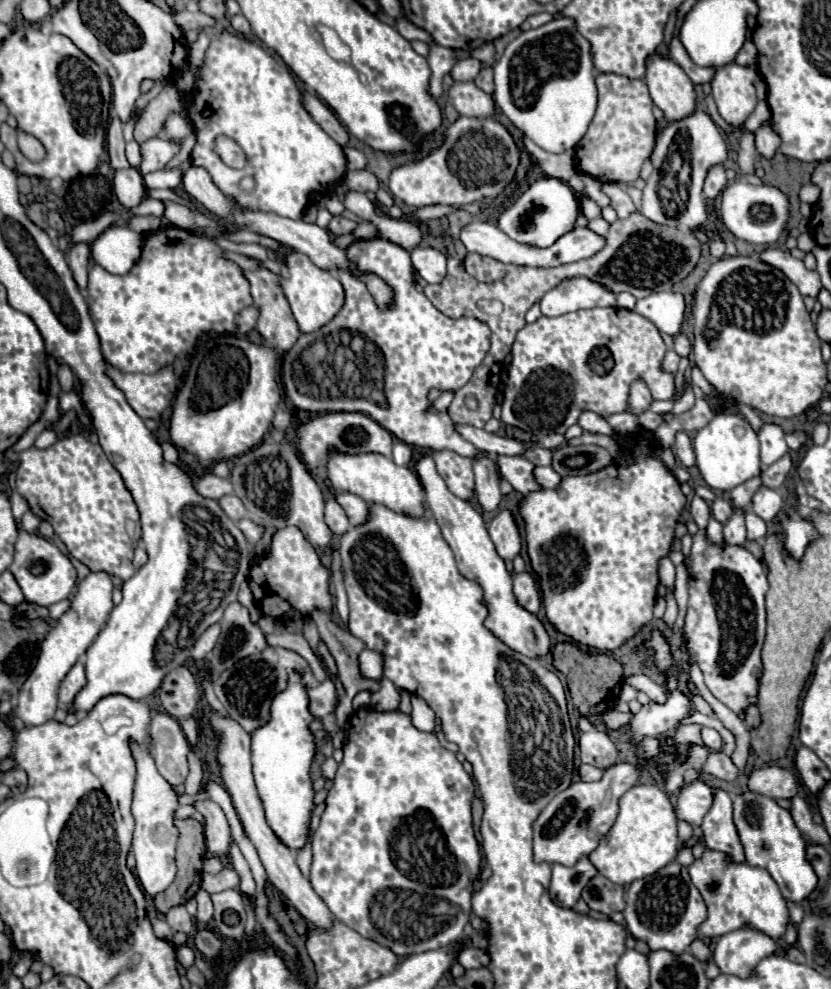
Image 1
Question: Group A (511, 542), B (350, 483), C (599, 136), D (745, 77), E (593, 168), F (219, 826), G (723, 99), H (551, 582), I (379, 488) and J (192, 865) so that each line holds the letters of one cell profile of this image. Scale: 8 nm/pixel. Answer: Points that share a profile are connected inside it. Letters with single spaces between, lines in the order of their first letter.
A
B I
C E
D G
F
H
J

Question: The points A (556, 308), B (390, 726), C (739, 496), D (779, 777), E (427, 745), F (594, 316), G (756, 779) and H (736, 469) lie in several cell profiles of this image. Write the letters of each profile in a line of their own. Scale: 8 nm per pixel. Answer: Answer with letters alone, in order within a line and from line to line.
A
B E
C
D G
F
H

